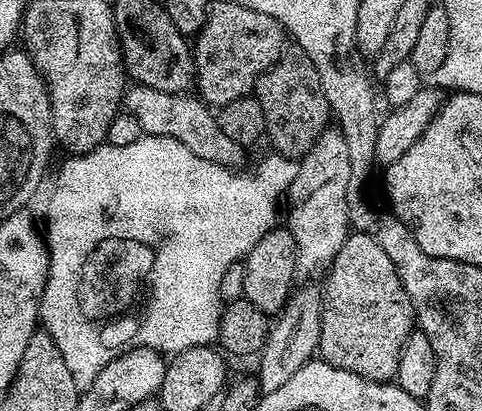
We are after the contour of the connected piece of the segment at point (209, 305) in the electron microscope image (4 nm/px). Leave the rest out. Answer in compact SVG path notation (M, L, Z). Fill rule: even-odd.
M141 135L134 143L126 143L126 147L118 147L117 145L109 145L107 143L100 146L99 149L92 150L91 153L81 153L79 155L69 156L69 161L64 161L60 165L60 170L56 173L56 186L52 189L52 198L48 201L48 233L46 229L46 244L48 246L48 282L45 284L45 290L42 291L42 299L40 300L40 320L43 332L52 336L54 343L58 343L58 351L62 351L62 359L66 362L66 367L70 371L70 375L74 378L74 383L81 391L90 388L94 383L94 379L98 379L98 371L102 371L102 367L106 367L106 363L110 363L110 353L100 347L100 345L110 345L108 341L98 343L98 335L96 329L92 327L100 327L100 317L84 317L84 321L78 321L78 303L74 301L74 283L78 279L78 267L74 267L74 263L80 263L86 253L86 247L90 249L90 245L94 243L94 233L106 233L106 229L100 229L100 209L106 209L112 203L112 187L158 187L158 253L144 253L142 257L146 257L140 265L140 259L130 259L128 265L132 265L130 275L134 275L132 279L132 287L130 287L130 277L128 277L128 289L122 297L108 297L108 305L104 303L104 313L114 313L110 317L118 316L118 325L110 319L110 335L118 335L118 348L123 350L125 347L131 346L132 341L141 333L142 336L148 337L152 333L151 348L159 351L164 355L175 355L186 351L190 347L198 347L199 345L212 345L220 335L220 310L222 308L222 300L220 301L220 288L224 285L224 276L228 273L228 268L232 264L243 262L248 252L254 247L254 243L258 243L258 239L262 235L266 235L277 224L276 221L276 204L281 204L282 198L287 194L288 189L294 183L298 172L298 165L291 157L284 157L275 151L269 152L269 157L264 157L257 163L256 169L252 169L249 173L240 173L244 171L233 171L227 165L219 165L218 163L210 163L206 159L202 159L198 155L194 155L194 151L190 151L186 147L182 147L182 143L178 143L169 137L149 137ZM136 305L136 313L128 313Z

